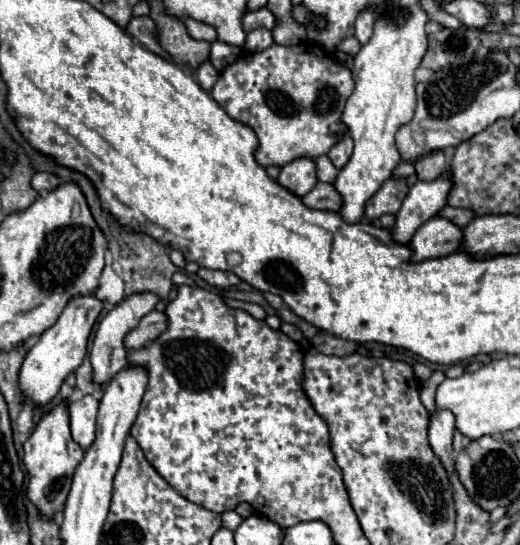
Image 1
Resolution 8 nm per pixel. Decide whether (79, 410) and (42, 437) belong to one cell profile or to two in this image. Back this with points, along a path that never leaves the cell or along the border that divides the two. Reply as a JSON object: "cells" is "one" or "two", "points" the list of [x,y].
{"cells":"two","points":[[69,403],[69,428],[71,429],[72,439],[76,441],[76,443],[80,445],[82,449],[85,450]]}

